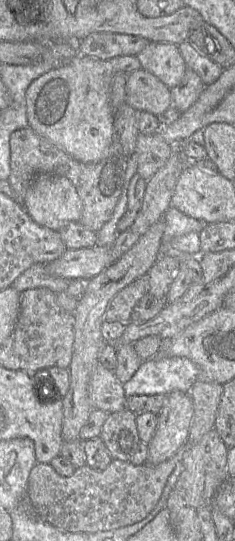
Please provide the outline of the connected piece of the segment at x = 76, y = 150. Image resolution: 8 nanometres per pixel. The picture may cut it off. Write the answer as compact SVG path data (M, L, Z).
M77 56L70 60L67 64L51 69L50 71L42 74L40 77L31 82L26 91L26 115L28 126L31 127L35 132L42 135L53 144L61 148L67 154L74 159L83 163L92 163L98 161L107 151L112 140L114 139L114 128L113 128L113 109L110 104L110 88L113 77L118 73L130 74L141 68L140 61L136 56L119 56L109 60L98 60L85 56Z

